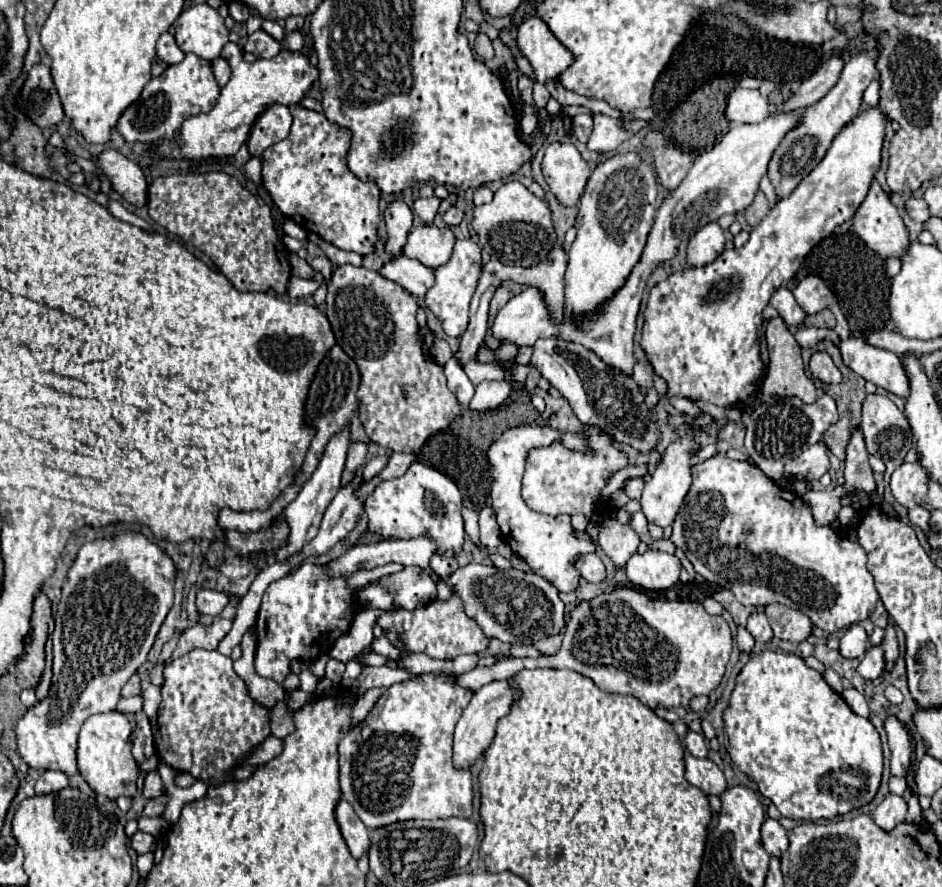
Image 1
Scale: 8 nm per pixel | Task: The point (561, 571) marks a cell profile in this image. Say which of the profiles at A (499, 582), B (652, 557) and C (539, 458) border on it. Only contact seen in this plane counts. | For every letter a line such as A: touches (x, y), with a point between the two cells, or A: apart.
A: touches (546, 580)
B: apart
C: touches (544, 447)

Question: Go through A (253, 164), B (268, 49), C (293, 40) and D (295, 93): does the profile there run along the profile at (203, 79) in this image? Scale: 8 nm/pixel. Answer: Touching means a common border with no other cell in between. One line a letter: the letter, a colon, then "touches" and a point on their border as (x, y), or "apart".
A: apart
B: apart
C: apart
D: touches (189, 118)

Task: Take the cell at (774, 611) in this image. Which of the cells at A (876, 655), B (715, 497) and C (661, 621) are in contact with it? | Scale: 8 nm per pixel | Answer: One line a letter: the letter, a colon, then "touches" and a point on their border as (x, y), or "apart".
A: apart
B: touches (793, 608)
C: apart

